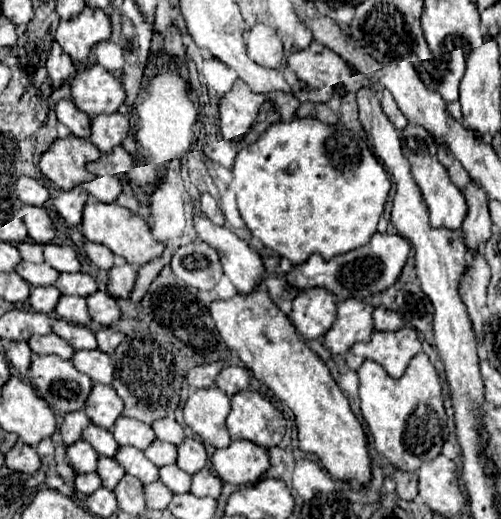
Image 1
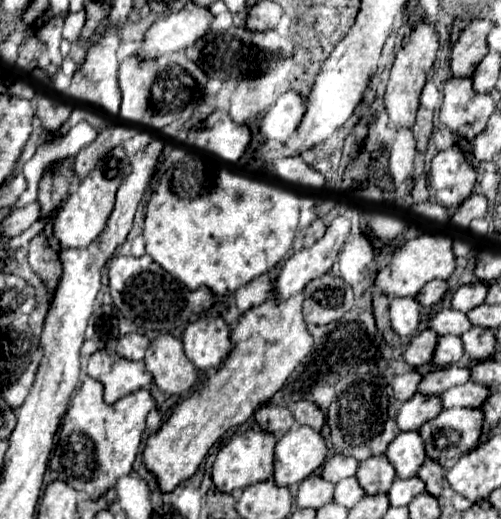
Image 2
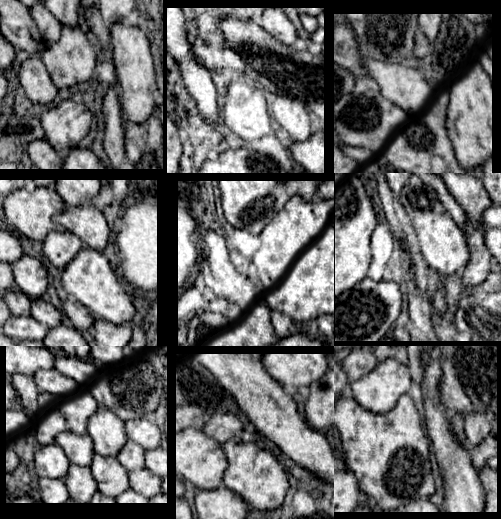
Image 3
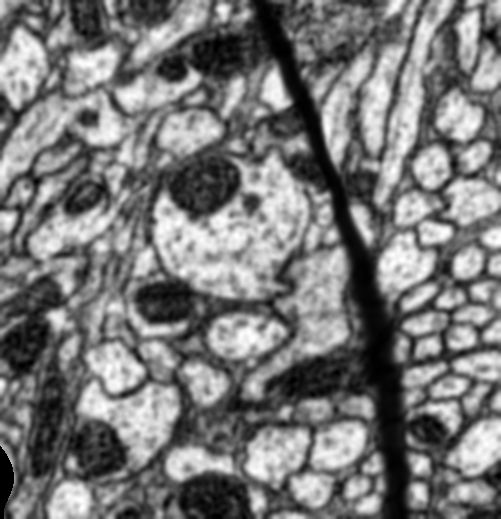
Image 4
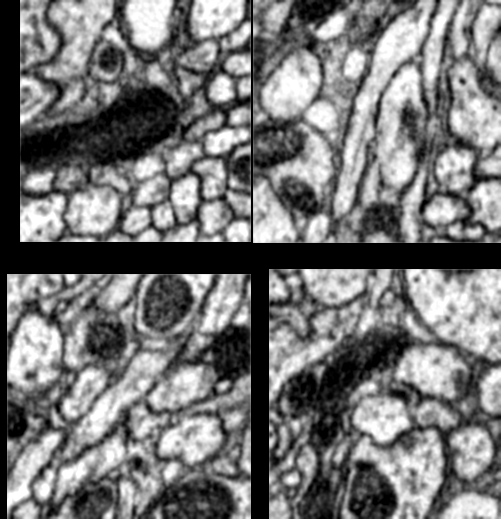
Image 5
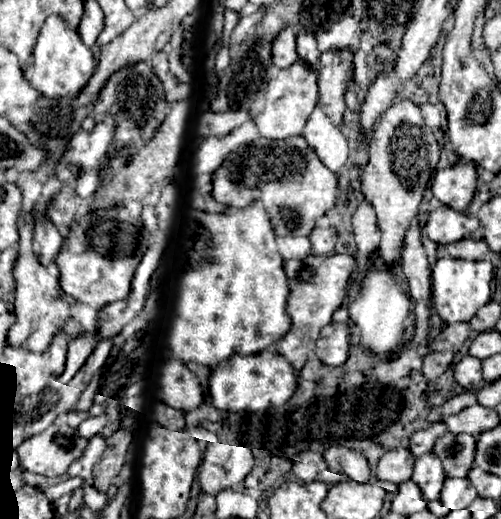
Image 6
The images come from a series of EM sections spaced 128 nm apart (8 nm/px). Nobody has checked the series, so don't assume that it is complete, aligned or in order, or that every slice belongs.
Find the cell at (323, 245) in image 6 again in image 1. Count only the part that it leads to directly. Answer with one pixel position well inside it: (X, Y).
(210, 210)

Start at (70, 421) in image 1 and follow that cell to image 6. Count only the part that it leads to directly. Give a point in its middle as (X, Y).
(488, 487)

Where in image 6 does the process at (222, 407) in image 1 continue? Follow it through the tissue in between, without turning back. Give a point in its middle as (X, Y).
(358, 503)

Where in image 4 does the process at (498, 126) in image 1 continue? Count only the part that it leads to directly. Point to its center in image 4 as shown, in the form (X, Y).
(23, 68)

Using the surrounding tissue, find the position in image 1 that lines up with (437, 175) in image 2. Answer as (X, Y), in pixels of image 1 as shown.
(100, 83)

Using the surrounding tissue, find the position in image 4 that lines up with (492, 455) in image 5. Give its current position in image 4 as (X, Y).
(233, 403)

